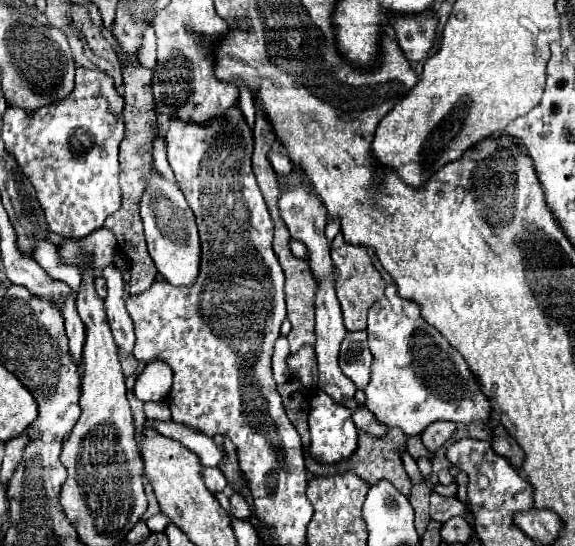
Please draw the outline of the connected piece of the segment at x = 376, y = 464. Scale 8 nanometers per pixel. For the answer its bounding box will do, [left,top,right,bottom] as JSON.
[305,429,409,497]

